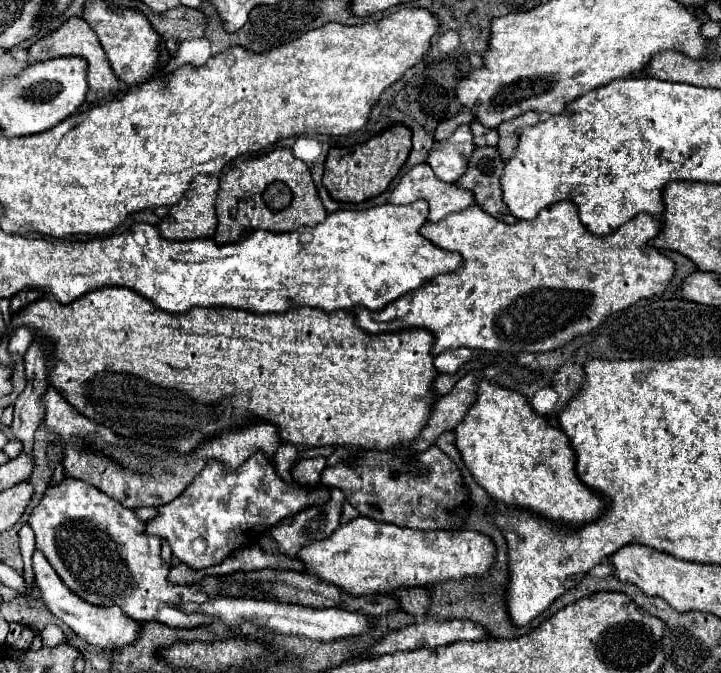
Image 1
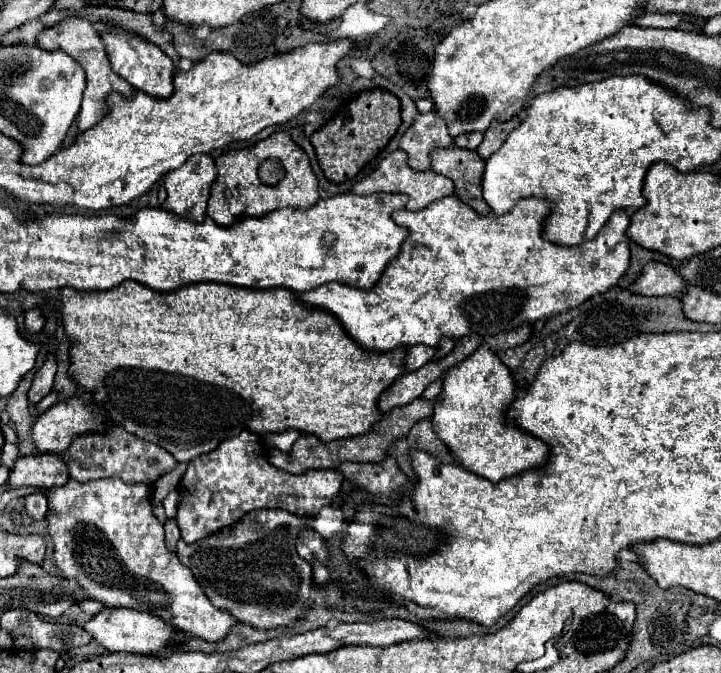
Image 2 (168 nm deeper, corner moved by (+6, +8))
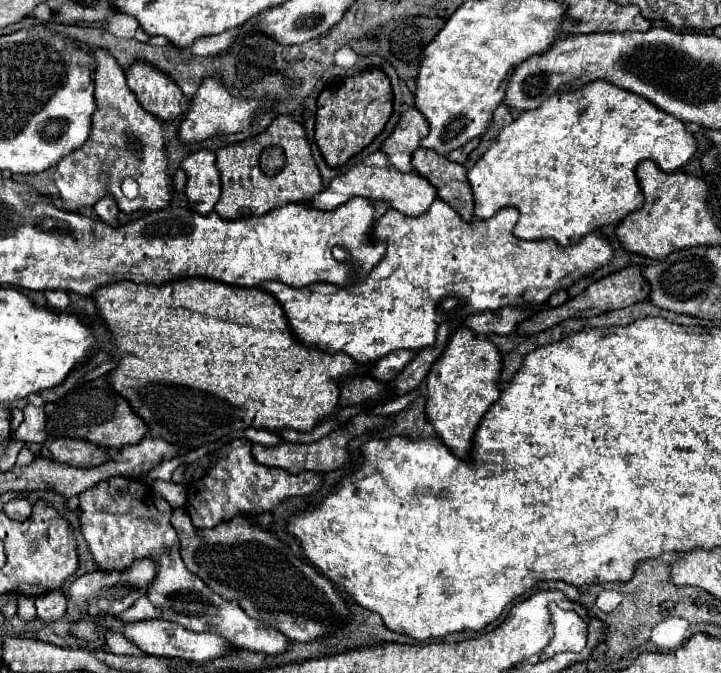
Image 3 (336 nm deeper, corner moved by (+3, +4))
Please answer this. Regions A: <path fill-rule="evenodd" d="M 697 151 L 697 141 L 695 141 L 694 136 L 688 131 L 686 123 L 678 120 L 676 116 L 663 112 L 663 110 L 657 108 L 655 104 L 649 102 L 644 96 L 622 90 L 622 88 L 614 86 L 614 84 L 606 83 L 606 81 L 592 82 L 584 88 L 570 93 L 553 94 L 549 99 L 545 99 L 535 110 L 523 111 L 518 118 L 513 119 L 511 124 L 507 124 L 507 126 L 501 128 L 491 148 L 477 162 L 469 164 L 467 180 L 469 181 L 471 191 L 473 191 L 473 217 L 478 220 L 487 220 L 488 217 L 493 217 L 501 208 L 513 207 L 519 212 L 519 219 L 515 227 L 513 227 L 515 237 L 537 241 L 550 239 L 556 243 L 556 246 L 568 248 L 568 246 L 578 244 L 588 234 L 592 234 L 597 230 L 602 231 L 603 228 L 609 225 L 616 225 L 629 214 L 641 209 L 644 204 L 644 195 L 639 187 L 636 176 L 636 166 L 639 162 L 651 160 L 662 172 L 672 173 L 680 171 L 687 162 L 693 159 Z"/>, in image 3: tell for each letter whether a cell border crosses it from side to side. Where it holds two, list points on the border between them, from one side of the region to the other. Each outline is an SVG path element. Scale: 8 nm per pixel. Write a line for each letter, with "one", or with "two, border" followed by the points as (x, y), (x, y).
A: one

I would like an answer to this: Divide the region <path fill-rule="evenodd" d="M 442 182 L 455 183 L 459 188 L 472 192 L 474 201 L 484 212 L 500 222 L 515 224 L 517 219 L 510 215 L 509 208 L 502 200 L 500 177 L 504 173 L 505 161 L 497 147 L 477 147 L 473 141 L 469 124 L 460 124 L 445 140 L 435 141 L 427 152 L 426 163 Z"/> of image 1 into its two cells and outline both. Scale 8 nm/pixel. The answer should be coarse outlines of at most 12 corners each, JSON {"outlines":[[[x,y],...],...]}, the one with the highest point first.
{"outlines":[[[469,124],[435,141],[426,163],[438,180],[456,183],[477,145]],[[477,147],[456,186],[484,212],[515,224],[502,200],[505,161],[497,147]]]}

